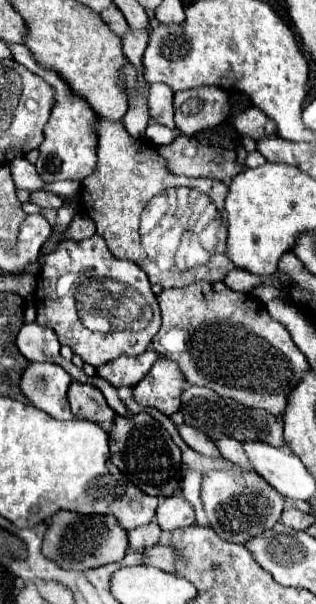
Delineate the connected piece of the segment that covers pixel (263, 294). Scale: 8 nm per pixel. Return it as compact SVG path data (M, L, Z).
M259 285L253 289L253 295L261 301L261 303L269 303L271 299L275 299L279 295L279 289L271 287L271 285Z

